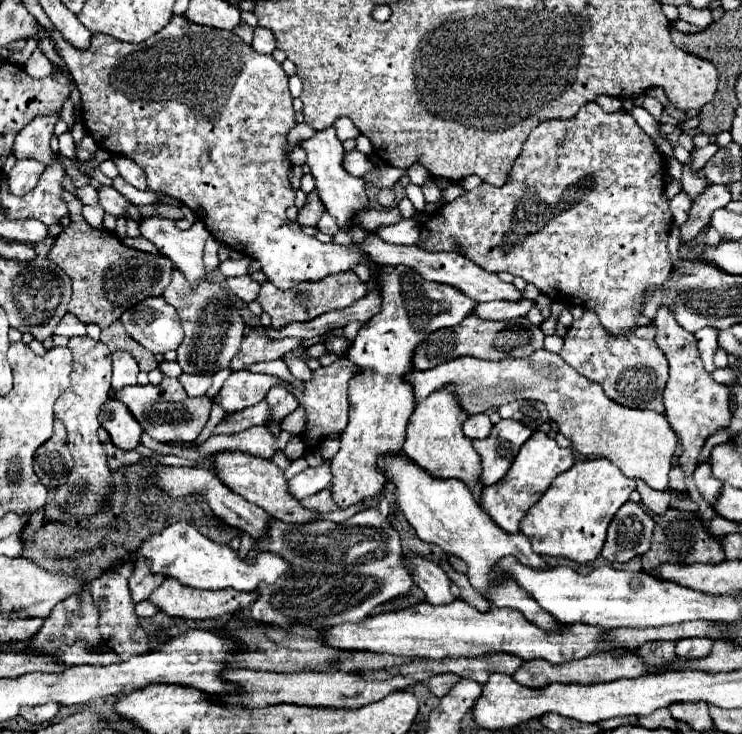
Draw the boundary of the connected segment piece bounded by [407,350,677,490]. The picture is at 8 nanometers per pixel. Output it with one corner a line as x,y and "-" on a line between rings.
537,350
529,358
505,358
497,362
463,356
425,372
411,372
407,378
415,388
417,402
445,384
453,384
461,406
469,414
481,414
493,406
503,406
515,400
539,400
547,406
551,420
557,422
559,432
573,442
575,450
585,456
607,458
625,476
639,478
655,490
671,490
667,474
671,470
677,436
667,418
651,410
619,406
605,396
599,384
575,372
559,354

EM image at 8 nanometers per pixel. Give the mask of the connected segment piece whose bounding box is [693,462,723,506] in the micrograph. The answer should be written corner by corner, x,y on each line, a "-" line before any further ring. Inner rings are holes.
699,462
697,468
695,468
695,472
693,472
693,476
695,476
695,486
699,488
699,492
713,506
713,502
717,500
717,494
721,492
723,484
717,478
713,478
709,462

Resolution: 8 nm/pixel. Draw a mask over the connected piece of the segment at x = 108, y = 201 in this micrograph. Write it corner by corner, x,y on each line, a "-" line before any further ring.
103,186
99,190
99,200
101,200
101,206
113,214
117,218
117,228
115,228
115,234
119,238
125,238
125,226
127,226
127,216
125,216
125,208
131,204
123,198
123,194
117,194
117,190
113,188
107,188

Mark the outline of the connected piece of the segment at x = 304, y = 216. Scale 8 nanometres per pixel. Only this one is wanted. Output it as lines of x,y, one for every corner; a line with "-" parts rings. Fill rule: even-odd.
313,190
307,194
307,204
299,210
299,216
297,216
297,222
301,226
317,226
319,218
323,216
325,212
325,206
323,202
319,200
319,194

